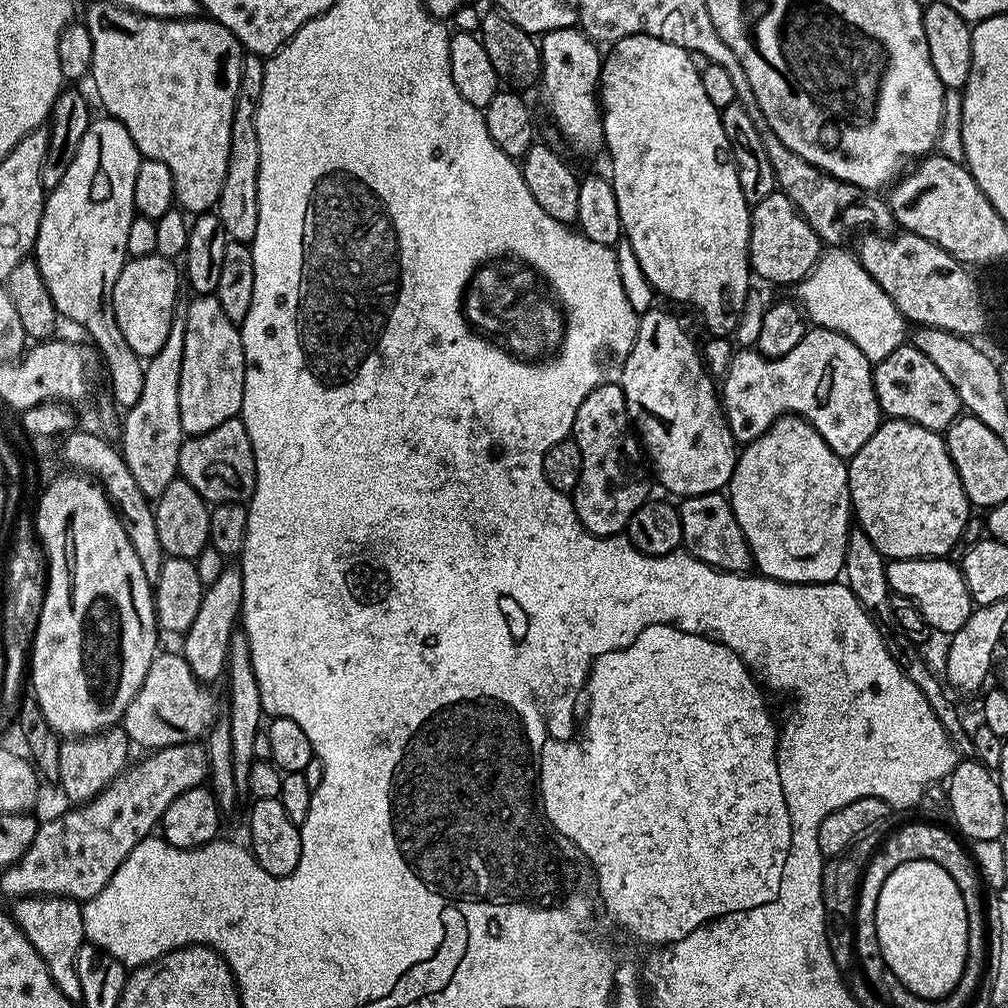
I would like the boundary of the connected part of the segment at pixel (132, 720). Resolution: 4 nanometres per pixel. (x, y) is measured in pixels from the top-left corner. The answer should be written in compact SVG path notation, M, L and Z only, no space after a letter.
M161 651L154 658L152 669L146 670L146 678L142 686L138 686L138 694L134 694L130 706L126 706L122 732L135 747L137 744L140 748L148 748L144 750L155 750L199 741L207 737L209 728L217 719L216 700L211 690L200 684L182 657Z

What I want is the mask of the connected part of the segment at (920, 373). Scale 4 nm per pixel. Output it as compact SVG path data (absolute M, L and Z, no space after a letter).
M910 342L900 344L893 352L886 354L886 358L875 361L872 381L878 406L885 417L909 420L944 434L957 416L961 415L962 405L954 387L926 354L922 354Z

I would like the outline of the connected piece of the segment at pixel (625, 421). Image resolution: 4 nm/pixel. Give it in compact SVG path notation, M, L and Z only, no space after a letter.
M619 383L600 384L594 390L590 390L586 398L582 398L582 406L578 406L578 414L574 418L572 436L578 450L582 450L582 470L578 478L578 486L570 496L578 518L585 530L591 532L593 536L619 536L627 529L634 510L638 510L638 506L642 506L650 496L648 492L650 468L649 465L648 468L644 465L645 457L642 455L642 444L637 433L630 430L626 398Z

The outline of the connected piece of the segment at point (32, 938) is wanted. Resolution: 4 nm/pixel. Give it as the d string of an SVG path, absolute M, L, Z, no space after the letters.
M25 896L13 904L16 905L10 909L12 919L46 962L50 978L54 978L58 990L62 990L66 998L79 1002L82 998L82 985L76 973L76 955L86 942L83 907L66 896Z

